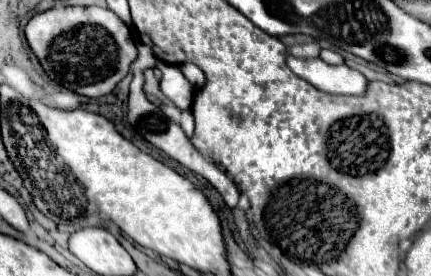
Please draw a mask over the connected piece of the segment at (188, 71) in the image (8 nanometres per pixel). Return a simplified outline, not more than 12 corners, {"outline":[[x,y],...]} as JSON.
{"outline":[[181,65],[181,73],[193,87],[203,87],[205,75],[197,65]]}

